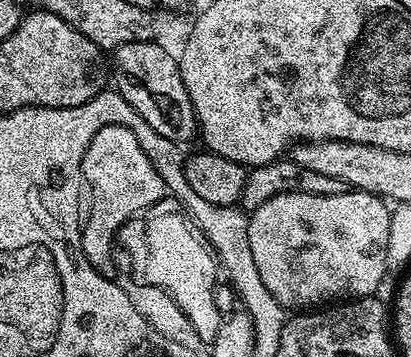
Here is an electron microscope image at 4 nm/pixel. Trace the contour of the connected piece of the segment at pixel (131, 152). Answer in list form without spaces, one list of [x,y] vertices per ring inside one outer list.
[[[107,125],[90,139],[90,147],[86,147],[86,155],[80,164],[83,184],[92,192],[92,206],[87,206],[86,220],[82,225],[82,232],[78,238],[79,252],[83,253],[84,258],[94,267],[94,271],[101,273],[103,277],[112,277],[112,245],[117,244],[118,234],[131,217],[138,217],[144,210],[148,209],[154,203],[165,200],[166,190],[162,183],[162,175],[154,171],[154,163],[142,151],[142,143],[134,139],[134,131],[125,125]]]

